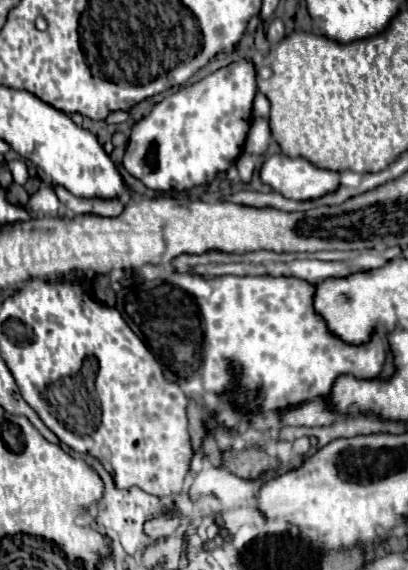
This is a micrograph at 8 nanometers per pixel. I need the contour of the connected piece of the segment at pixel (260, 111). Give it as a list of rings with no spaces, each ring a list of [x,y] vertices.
[[[258,92],[256,98],[254,98],[252,116],[268,116],[268,114],[270,114],[270,104],[268,104],[266,96],[262,96],[262,92]]]

